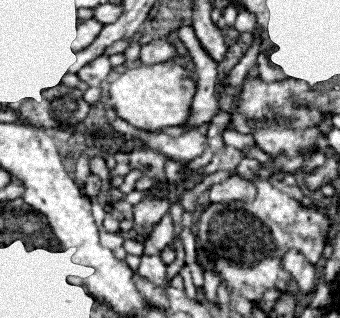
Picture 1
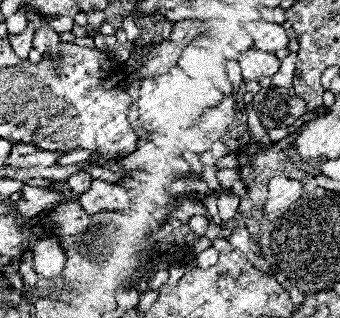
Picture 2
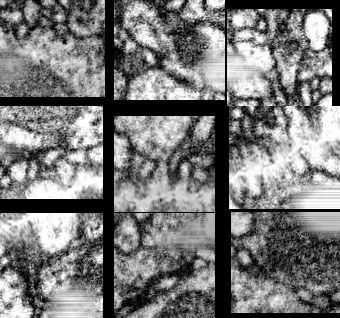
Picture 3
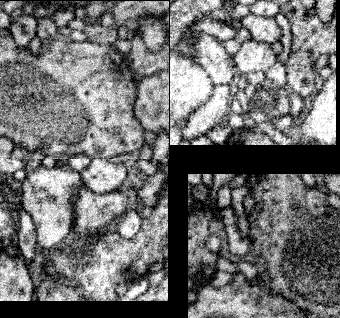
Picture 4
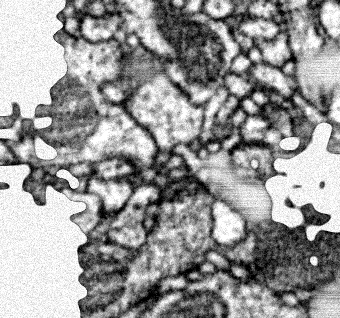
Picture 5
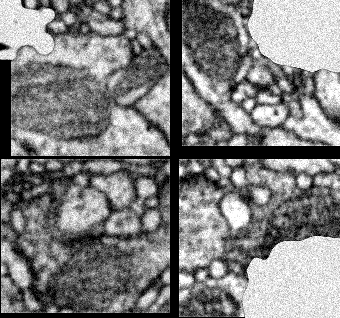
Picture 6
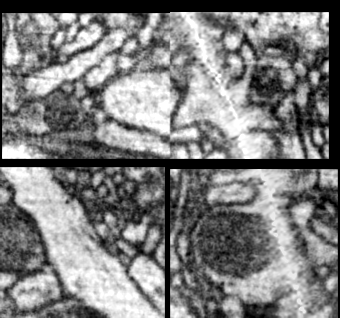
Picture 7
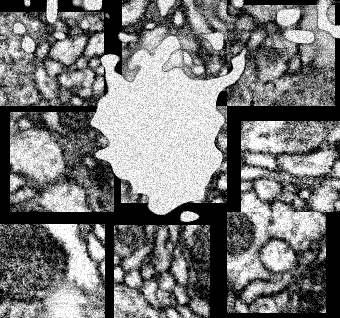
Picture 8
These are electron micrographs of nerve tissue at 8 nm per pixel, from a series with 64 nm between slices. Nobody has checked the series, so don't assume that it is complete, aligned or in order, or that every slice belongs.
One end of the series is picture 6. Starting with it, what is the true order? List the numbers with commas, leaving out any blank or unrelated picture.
6, 5, 3, 4, 2, 8, 1, 7

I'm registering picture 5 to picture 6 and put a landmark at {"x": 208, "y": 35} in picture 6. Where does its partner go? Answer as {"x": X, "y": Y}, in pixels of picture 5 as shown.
{"x": 196, "y": 48}

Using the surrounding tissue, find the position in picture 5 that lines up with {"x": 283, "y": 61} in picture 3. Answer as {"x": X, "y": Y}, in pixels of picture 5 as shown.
{"x": 297, "y": 50}

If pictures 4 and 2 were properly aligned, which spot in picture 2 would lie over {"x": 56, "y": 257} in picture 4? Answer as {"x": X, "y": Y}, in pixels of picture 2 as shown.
{"x": 56, "y": 280}

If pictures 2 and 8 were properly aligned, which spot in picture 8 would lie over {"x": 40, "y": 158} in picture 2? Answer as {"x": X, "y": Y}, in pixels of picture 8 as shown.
{"x": 310, "y": 168}

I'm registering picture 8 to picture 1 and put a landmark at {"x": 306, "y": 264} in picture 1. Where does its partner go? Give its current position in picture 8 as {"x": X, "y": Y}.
{"x": 291, "y": 258}

